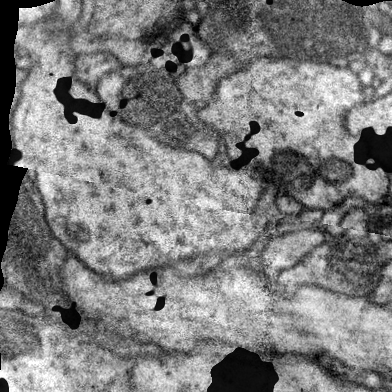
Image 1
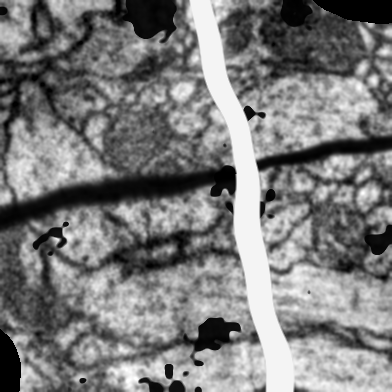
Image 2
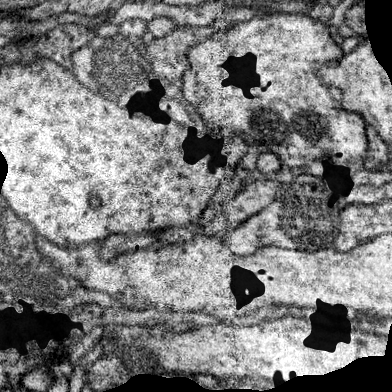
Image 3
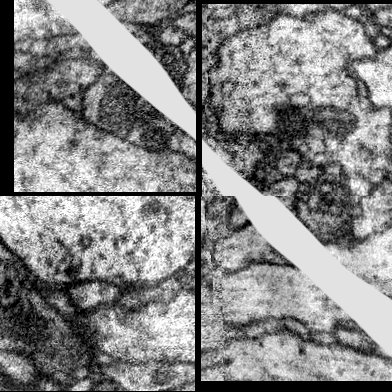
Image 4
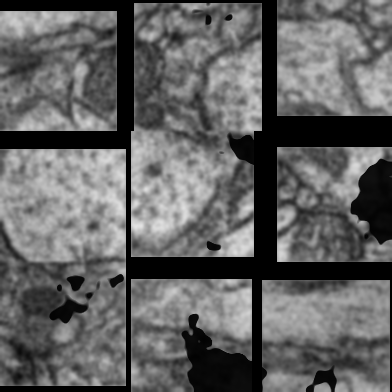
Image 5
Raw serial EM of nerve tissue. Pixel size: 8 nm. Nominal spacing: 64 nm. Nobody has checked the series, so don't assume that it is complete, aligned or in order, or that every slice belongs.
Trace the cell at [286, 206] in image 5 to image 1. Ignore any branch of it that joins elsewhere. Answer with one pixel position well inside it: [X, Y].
[288, 250]

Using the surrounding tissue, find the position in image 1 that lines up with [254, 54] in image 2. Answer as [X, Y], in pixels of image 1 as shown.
[248, 36]

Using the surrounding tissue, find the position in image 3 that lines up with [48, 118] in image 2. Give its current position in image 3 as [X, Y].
[36, 57]

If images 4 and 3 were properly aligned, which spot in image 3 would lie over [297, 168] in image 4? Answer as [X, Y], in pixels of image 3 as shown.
[276, 170]

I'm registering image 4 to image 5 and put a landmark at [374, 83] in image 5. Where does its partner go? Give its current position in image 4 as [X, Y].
[380, 79]

